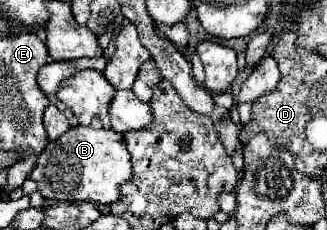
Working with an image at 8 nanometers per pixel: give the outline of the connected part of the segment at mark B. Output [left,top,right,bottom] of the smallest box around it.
[30,118,132,204]

